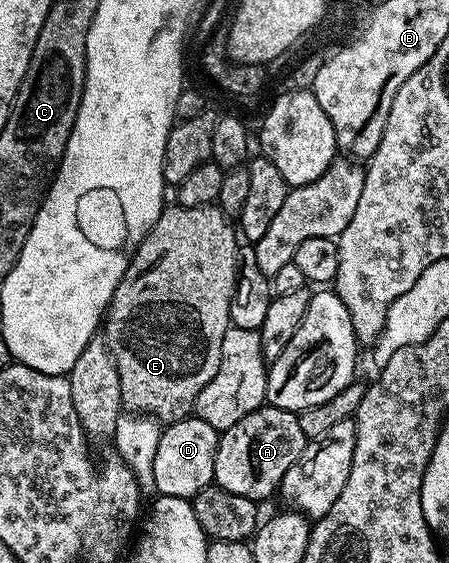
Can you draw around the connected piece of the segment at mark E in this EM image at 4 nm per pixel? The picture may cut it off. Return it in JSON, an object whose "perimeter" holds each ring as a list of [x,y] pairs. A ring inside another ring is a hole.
{"perimeter":[[[174,203],[162,211],[155,226],[133,251],[103,320],[105,345],[115,358],[115,370],[119,370],[121,403],[130,413],[151,416],[167,425],[184,420],[193,412],[199,390],[219,370],[223,334],[231,327],[229,307],[237,285],[238,247],[238,229],[220,206],[185,208]]]}

